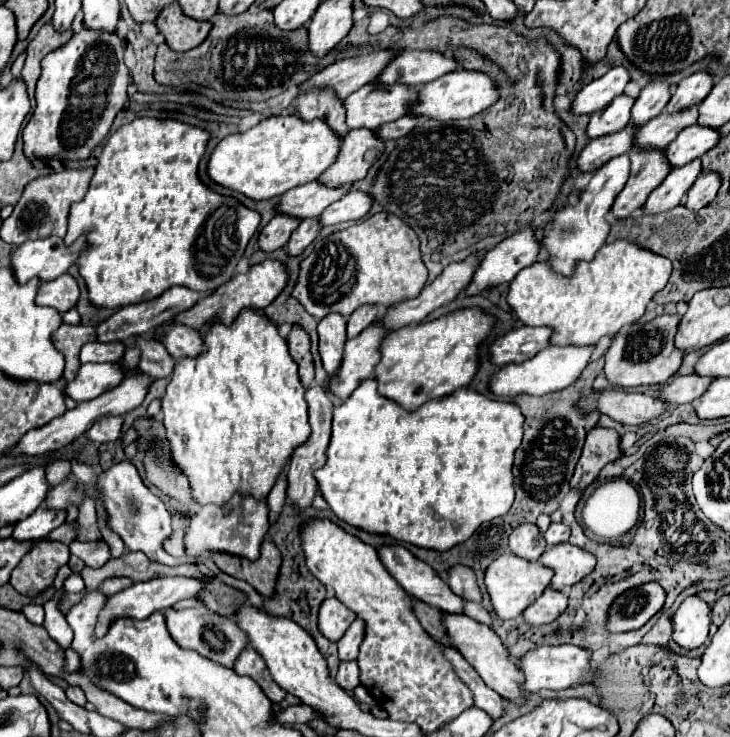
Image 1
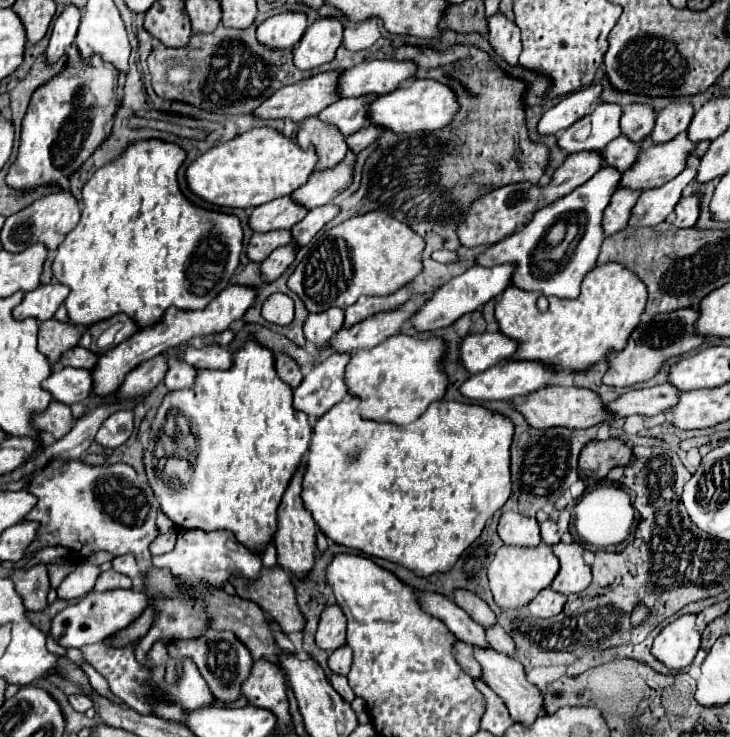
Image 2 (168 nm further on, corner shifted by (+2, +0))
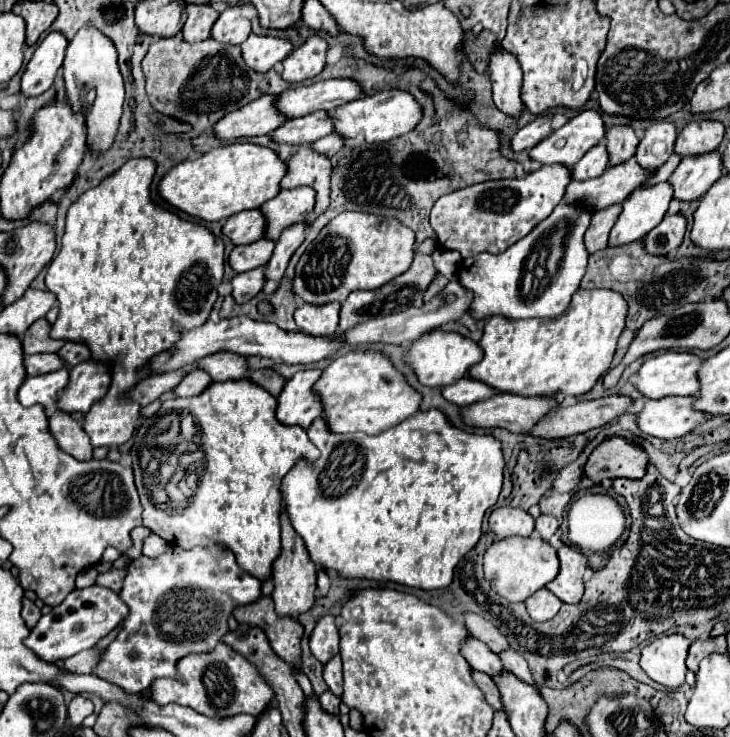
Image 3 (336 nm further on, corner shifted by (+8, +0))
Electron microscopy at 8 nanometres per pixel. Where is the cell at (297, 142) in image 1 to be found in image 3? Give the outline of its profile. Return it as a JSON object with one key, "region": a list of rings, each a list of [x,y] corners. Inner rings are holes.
{"region":[[[228,144],[218,146],[196,160],[186,160],[174,166],[160,182],[158,196],[170,206],[200,218],[204,222],[220,222],[232,214],[254,210],[280,192],[280,180],[286,164],[270,148],[254,144]]]}

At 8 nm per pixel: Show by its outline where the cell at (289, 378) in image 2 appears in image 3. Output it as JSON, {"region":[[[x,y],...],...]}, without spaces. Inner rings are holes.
{"region":[[[250,370],[248,378],[254,384],[268,390],[272,396],[278,396],[282,392],[282,388],[284,388],[284,378],[274,370]]]}

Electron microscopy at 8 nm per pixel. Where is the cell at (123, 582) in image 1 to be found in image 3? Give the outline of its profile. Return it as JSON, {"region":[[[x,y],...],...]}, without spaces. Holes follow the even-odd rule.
{"region":[[[112,568],[112,570],[104,572],[104,574],[100,574],[100,576],[98,576],[98,580],[96,580],[96,584],[106,586],[106,588],[110,588],[110,590],[114,590],[114,592],[120,592],[124,578],[126,578],[126,570]]]}

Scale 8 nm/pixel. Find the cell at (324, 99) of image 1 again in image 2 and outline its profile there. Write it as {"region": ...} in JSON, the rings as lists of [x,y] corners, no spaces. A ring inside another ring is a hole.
{"region":[[[308,116],[300,122],[298,144],[302,148],[308,148],[310,144],[316,146],[316,152],[320,158],[316,170],[332,168],[338,160],[342,160],[342,156],[348,150],[346,136],[332,124],[322,122],[318,116]]]}

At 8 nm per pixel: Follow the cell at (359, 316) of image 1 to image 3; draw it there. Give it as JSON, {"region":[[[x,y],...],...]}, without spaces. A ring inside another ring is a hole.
{"region":[[[416,254],[412,266],[404,274],[400,274],[396,280],[392,280],[392,282],[376,288],[376,290],[356,290],[356,292],[352,292],[342,302],[338,330],[352,328],[352,324],[362,324],[362,322],[368,322],[372,318],[380,318],[380,316],[388,316],[388,314],[398,314],[398,312],[404,312],[410,306],[420,308],[424,304],[422,296],[428,290],[428,286],[432,284],[432,280],[436,278],[436,274],[438,272],[436,272],[436,268],[432,264],[432,258],[430,256],[418,256]]]}

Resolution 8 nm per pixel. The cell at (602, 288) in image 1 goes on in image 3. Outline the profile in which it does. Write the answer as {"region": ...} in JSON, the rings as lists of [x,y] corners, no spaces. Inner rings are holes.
{"region":[[[592,290],[576,292],[566,312],[552,320],[504,320],[502,316],[494,316],[486,320],[484,336],[478,342],[484,358],[468,370],[468,378],[484,382],[502,394],[550,396],[558,404],[562,404],[566,396],[586,394],[612,362],[618,336],[622,334],[626,324],[626,308],[628,306],[618,292]]]}

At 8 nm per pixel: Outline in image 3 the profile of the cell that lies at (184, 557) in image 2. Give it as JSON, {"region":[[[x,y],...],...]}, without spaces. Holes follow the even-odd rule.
{"region":[[[172,546],[158,558],[140,556],[132,560],[128,566],[128,576],[124,578],[124,586],[120,590],[120,598],[128,606],[128,616],[122,620],[122,628],[114,642],[110,642],[108,648],[100,654],[100,660],[94,666],[92,674],[122,688],[126,694],[144,692],[156,678],[178,676],[176,662],[188,654],[212,652],[228,632],[228,618],[232,616],[234,608],[258,602],[258,598],[262,596],[260,588],[262,584],[254,576],[248,576],[236,564],[232,552],[226,552],[224,548],[184,550]]]}

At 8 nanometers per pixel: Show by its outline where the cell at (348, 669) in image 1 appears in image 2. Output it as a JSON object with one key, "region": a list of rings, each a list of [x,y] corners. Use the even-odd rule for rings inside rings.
{"region":[[[332,674],[332,676],[330,676],[330,682],[332,682],[334,690],[336,690],[346,702],[352,702],[352,700],[354,700],[354,692],[352,692],[346,676],[342,676],[342,674]]]}

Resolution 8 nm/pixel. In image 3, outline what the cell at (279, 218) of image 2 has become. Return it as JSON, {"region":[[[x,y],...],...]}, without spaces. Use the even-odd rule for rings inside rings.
{"region":[[[246,210],[234,214],[224,222],[222,234],[226,234],[234,246],[252,244],[264,236],[264,216],[260,210]]]}

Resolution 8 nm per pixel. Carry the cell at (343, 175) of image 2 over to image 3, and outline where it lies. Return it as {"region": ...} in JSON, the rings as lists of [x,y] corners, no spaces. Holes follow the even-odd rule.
{"region":[[[292,188],[282,190],[276,198],[264,202],[260,206],[260,212],[266,218],[264,238],[276,242],[284,228],[302,222],[304,216],[312,212],[312,200],[316,200],[312,188]]]}

